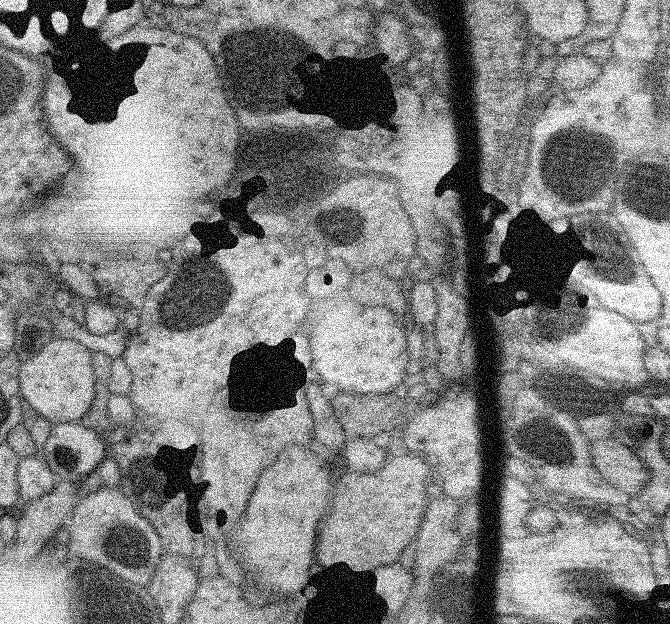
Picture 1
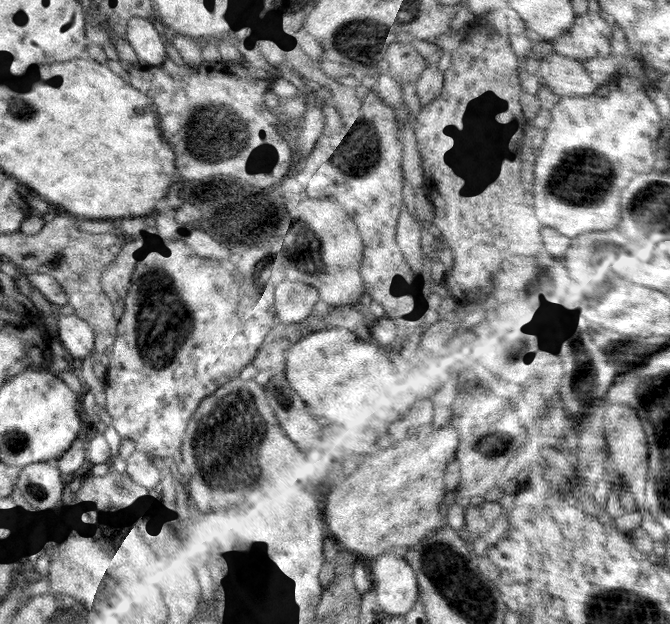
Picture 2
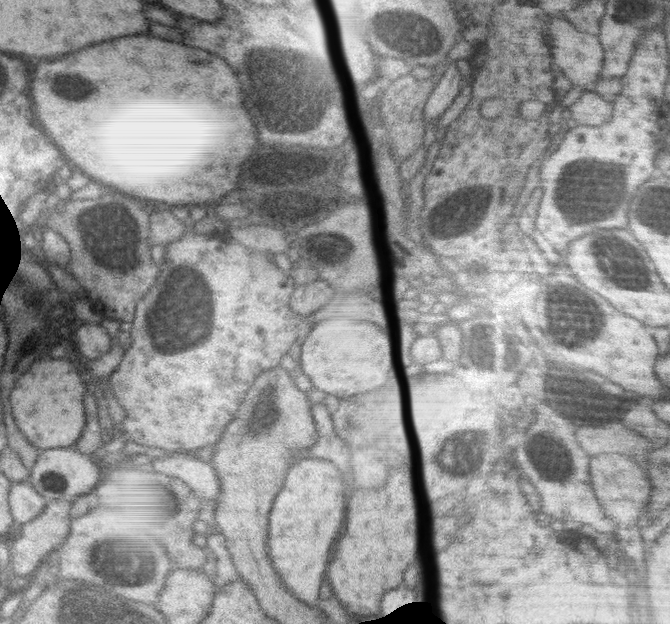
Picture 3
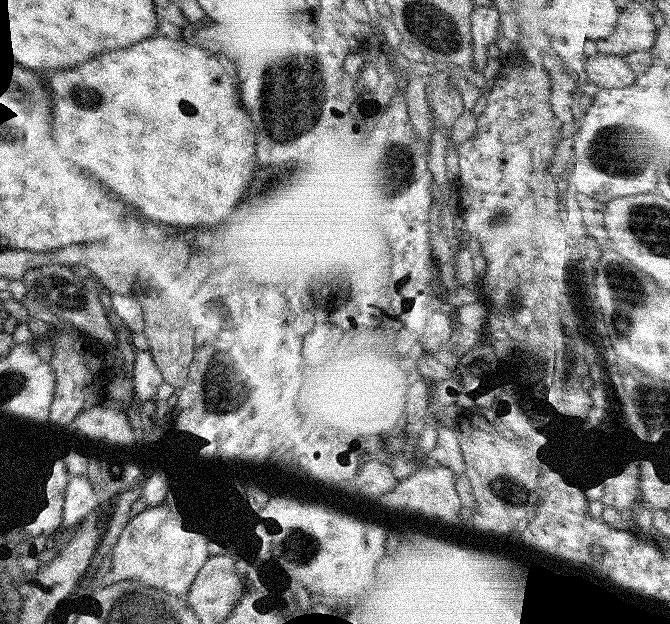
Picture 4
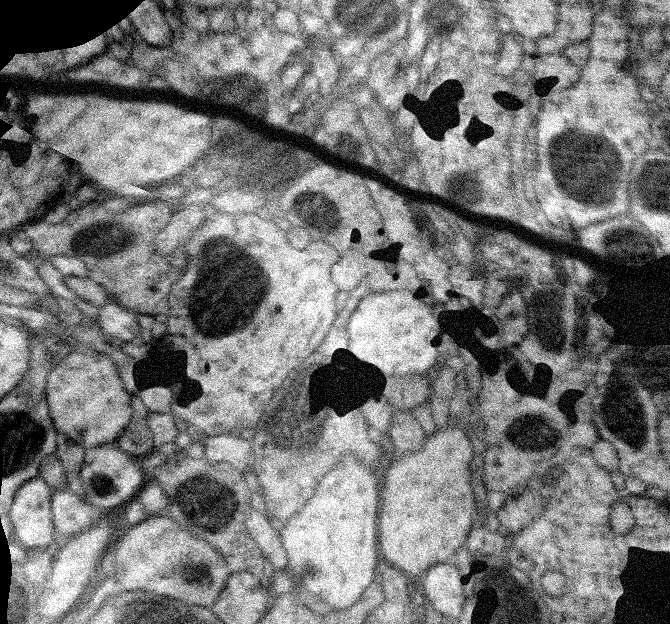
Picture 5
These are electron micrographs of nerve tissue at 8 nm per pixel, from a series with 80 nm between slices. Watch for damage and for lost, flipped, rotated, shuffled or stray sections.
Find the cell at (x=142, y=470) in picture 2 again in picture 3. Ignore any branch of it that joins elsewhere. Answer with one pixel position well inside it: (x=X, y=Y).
(x=184, y=466)

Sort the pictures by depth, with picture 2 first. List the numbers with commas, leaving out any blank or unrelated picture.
2, 4, 5, 1, 3

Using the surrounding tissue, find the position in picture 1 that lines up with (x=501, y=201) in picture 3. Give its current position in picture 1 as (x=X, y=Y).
(x=490, y=165)

